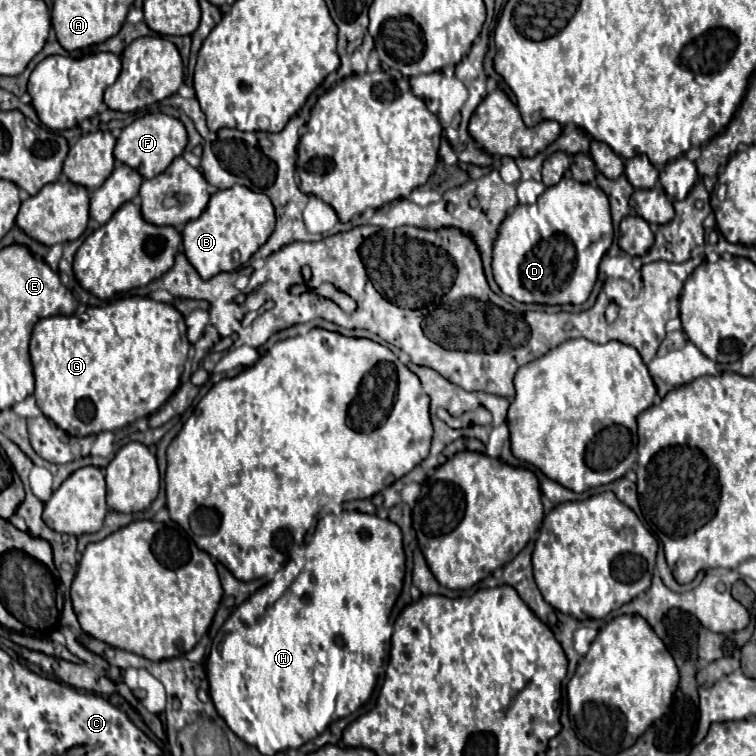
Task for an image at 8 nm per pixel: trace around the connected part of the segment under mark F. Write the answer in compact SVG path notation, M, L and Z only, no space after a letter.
M154 113L154 115L144 115L122 129L114 149L114 157L120 163L136 167L136 171L140 171L144 179L152 179L162 171L166 171L166 167L176 157L182 155L182 151L186 149L186 143L188 143L188 133L180 119L174 119L164 113Z

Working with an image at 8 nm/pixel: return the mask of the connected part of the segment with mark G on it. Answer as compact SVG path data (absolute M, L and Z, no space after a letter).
M138 295L114 299L104 307L88 307L86 319L76 315L40 319L30 341L36 403L48 419L74 437L120 429L140 417L148 417L168 401L180 385L190 351L186 331L184 317L172 305Z

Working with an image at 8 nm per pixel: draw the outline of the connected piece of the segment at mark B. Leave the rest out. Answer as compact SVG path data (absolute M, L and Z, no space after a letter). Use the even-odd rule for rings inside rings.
M234 185L230 189L216 191L210 197L204 215L200 215L200 219L194 219L192 223L186 223L182 231L184 253L192 267L198 271L198 275L202 279L210 279L216 273L234 271L236 265L246 263L272 235L274 225L276 217L272 201L264 193L254 193L248 187ZM234 251L240 253L238 263L234 263L232 259Z

